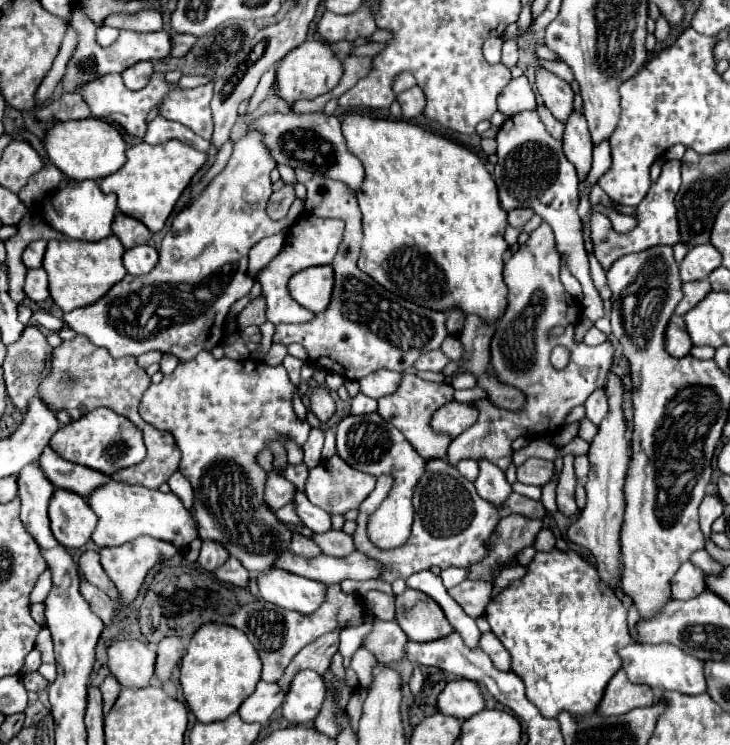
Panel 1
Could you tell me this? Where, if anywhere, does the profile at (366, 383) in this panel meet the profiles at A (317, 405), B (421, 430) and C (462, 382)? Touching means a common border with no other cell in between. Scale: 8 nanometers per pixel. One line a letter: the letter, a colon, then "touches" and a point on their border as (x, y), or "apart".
A: apart
B: touches (394, 389)
C: apart

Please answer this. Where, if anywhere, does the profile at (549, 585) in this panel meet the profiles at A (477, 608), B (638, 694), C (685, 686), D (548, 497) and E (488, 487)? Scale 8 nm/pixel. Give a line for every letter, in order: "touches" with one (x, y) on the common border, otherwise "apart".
A: touches (486, 607)
B: touches (605, 688)
C: touches (620, 656)
D: apart
E: apart

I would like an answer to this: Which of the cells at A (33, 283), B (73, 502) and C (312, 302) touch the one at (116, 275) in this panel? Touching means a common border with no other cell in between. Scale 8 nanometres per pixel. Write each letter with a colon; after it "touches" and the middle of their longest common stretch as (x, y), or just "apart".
A: touches (47, 280)
B: apart
C: apart

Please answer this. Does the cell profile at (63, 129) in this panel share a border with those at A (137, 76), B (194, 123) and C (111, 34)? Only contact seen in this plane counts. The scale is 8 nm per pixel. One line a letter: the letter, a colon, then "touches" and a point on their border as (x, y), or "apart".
A: apart
B: touches (108, 122)
C: apart

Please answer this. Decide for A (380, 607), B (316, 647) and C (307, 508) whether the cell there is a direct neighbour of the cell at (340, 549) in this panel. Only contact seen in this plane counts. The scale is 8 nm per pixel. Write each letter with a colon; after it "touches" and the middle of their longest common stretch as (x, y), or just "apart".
A: apart
B: apart
C: touches (322, 532)

